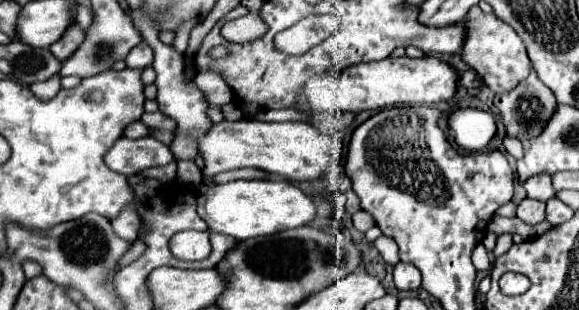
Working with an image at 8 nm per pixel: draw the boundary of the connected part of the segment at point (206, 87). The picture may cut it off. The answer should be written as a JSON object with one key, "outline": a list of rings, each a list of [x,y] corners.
{"outline":[[[199,72],[193,80],[201,90],[203,90],[203,96],[207,98],[207,104],[209,106],[217,106],[221,108],[223,104],[229,104],[233,100],[233,94],[231,94],[231,88],[225,84],[225,80],[215,74],[215,72]]]}

